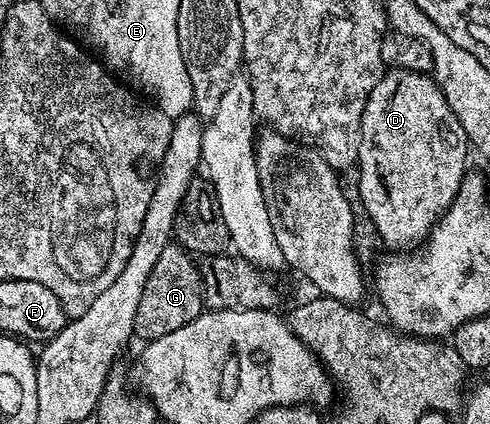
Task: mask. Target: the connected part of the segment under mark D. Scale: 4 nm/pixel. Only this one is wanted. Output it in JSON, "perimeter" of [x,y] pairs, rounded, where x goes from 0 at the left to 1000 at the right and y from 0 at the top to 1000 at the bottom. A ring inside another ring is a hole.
{"perimeter":[[[831,158],[784,165],[769,200],[761,200],[761,219],[753,219],[737,267],[729,377],[733,469],[765,533],[763,552],[776,566],[782,561],[798,587],[853,585],[933,465],[933,446],[957,401],[953,356],[957,340],[949,304],[941,304],[941,285],[933,285],[924,257],[916,257],[916,238],[908,238],[878,175],[861,177]]]}

